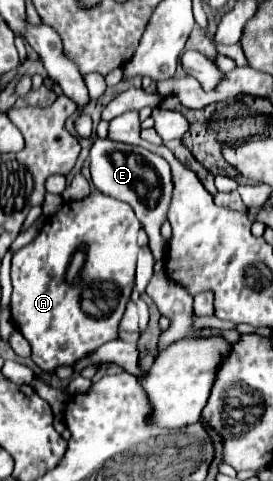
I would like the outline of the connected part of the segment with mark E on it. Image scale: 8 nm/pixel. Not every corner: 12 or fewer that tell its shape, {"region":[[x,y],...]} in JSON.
{"region":[[96,139],[98,191],[134,209],[162,259],[170,165],[144,147]]}

